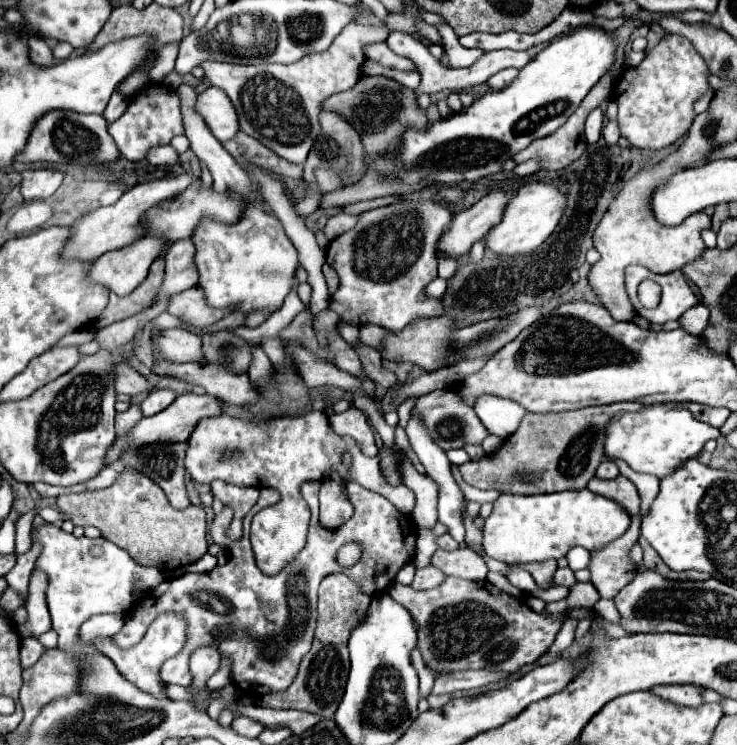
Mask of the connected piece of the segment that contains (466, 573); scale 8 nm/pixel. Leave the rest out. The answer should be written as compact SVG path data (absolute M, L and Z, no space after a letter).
M459 547L455 551L437 549L435 555L431 557L431 565L439 567L445 575L453 575L469 581L481 581L487 575L485 561L469 547Z

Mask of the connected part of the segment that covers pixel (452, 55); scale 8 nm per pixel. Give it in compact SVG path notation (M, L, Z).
M447 23L437 25L437 31L441 33L441 37L445 39L445 53L449 57L451 67L469 67L473 65L481 55L485 55L483 49L465 49L459 45L457 35L451 31L451 27Z

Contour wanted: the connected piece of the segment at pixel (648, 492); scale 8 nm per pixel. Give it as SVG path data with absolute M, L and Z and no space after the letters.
M612 459L618 466L620 474L630 479L637 487L641 497L640 514L643 518L659 492L659 479L653 475L638 474L620 459Z

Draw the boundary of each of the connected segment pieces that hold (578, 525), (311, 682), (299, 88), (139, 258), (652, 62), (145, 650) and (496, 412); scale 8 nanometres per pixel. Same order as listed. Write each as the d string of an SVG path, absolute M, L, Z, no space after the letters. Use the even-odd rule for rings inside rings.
M589 489L549 495L499 495L483 525L483 549L489 557L507 565L559 559L577 545L599 551L621 537L627 527L629 515L611 499L603 499Z
M333 573L321 581L319 587L319 617L311 651L303 657L299 673L293 685L283 693L267 693L259 697L257 705L275 707L275 705L297 705L297 711L309 711L321 717L333 717L341 695L345 693L345 679L349 675L349 651L347 639L353 623L365 615L371 597L361 591L361 587L345 573Z
M349 23L341 35L323 53L311 53L301 57L297 63L279 65L233 65L219 61L203 61L199 67L205 71L205 79L219 89L223 89L239 115L241 131L261 141L265 147L273 149L283 159L291 163L303 163L311 145L317 139L319 123L317 115L321 111L323 99L337 91L347 91L361 77L359 65L363 63L363 45L385 41L389 35L387 27L371 27Z
M141 237L135 243L117 251L109 251L93 261L87 279L103 285L119 297L125 297L145 279L149 265L163 247L165 243L159 239Z
M665 35L653 49L647 51L645 59L633 67L625 69L613 89L613 101L619 105L619 129L621 135L629 139L633 147L639 149L663 149L671 145L675 139L679 139L683 133L689 131L693 123L693 103L697 97L701 97L707 91L707 65L693 47L693 43L687 37L681 35Z
M167 611L167 613L161 613L161 615L155 617L155 621L149 625L145 637L143 637L135 647L131 647L129 651L121 651L117 645L111 643L109 637L97 639L97 641L95 641L95 647L97 647L103 655L107 655L107 657L115 663L115 667L121 671L121 675L123 675L125 679L129 679L135 687L139 687L141 691L147 691L147 693L151 693L151 695L165 697L165 693L163 693L165 683L163 683L161 677L159 677L159 667L161 667L161 663L163 663L165 659L175 657L177 653L181 653L185 641L187 641L187 623L185 623L183 615L173 613L173 611ZM155 679L159 679L159 693L153 693L153 681L155 681Z
M491 395L477 399L477 417L491 435L497 435L501 439L507 439L519 427L519 421L525 413L525 409L509 399Z

